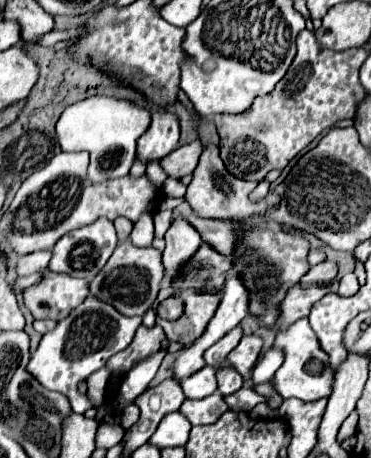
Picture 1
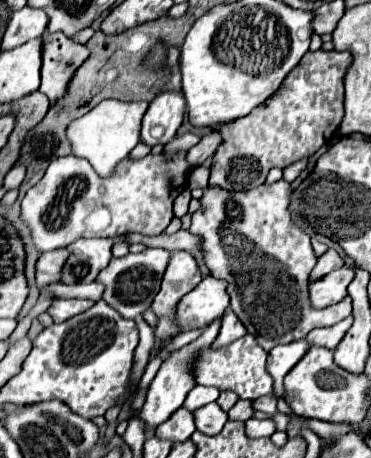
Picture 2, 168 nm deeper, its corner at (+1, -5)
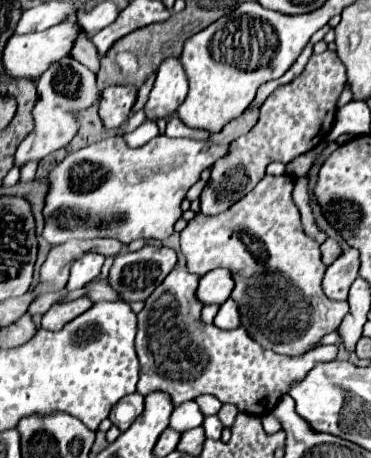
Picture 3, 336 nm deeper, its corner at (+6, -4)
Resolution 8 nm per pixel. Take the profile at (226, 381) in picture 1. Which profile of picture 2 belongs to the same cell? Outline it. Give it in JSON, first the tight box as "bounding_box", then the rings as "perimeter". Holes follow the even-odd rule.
{"bounding_box":[217,391,239,413],"perimeter":[[[223,391],[223,393],[219,395],[217,403],[219,403],[219,407],[221,407],[221,409],[227,413],[227,411],[229,411],[229,409],[231,409],[231,407],[237,403],[237,399],[239,399],[239,397],[237,397],[233,391]]]}

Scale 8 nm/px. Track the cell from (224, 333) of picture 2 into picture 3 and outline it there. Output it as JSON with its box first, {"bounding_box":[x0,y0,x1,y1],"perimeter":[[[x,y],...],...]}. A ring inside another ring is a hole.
{"bounding_box":[214,298,240,330],"perimeter":[[[228,298],[220,306],[220,310],[218,310],[216,318],[214,318],[214,326],[218,326],[220,330],[234,330],[234,328],[240,326],[240,314],[238,314],[238,306],[236,306],[234,300]]]}

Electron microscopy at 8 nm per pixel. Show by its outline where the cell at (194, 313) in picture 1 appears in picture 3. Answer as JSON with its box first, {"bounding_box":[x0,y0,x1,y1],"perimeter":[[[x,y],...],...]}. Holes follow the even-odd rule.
{"bounding_box":[196,268,234,306],"perimeter":[[[216,268],[200,278],[200,284],[196,290],[196,300],[202,306],[210,306],[210,304],[222,306],[228,300],[232,288],[234,288],[234,282],[232,282],[230,272],[224,268]]]}

